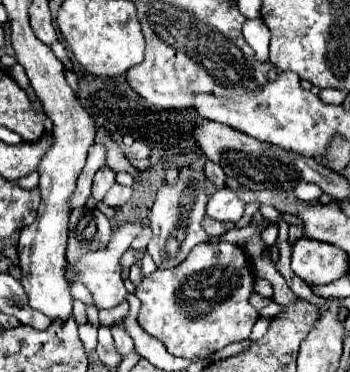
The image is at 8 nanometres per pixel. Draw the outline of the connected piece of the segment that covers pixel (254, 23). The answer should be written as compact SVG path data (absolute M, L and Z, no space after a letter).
M260 18L254 20L246 20L242 34L246 38L246 42L252 46L252 50L256 52L258 60L268 60L268 42L270 42L270 32L266 28L266 24L262 24Z

